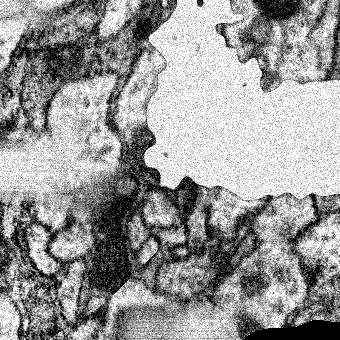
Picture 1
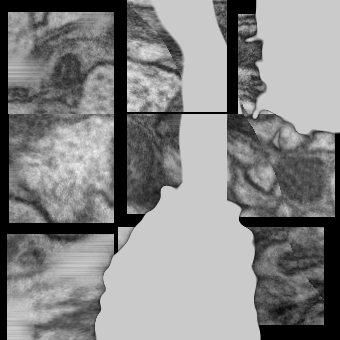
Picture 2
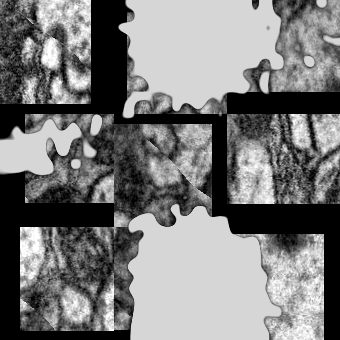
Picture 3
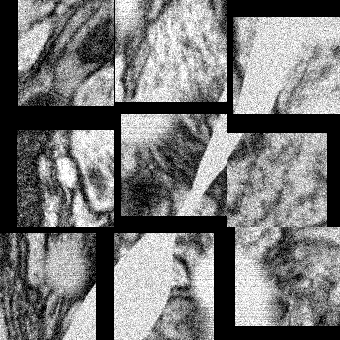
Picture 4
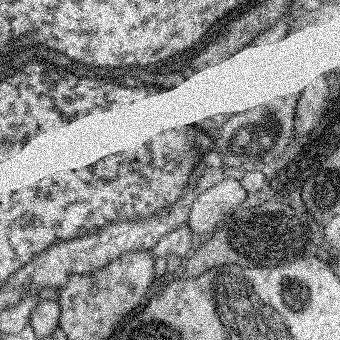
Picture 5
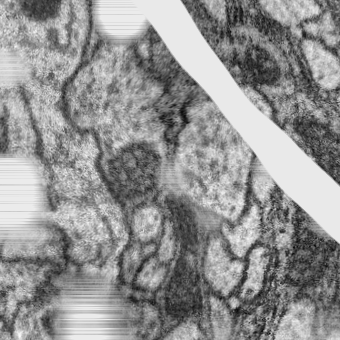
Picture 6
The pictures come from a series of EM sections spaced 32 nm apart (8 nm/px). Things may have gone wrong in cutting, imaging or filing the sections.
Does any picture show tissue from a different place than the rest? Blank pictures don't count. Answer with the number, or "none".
5

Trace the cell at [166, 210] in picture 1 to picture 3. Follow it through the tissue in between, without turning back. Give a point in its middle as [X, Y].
[78, 309]

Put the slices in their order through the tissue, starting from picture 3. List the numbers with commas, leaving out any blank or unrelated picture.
3, 4, 6, 2, 1

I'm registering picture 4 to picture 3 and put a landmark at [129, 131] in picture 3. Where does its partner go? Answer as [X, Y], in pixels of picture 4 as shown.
[132, 209]

